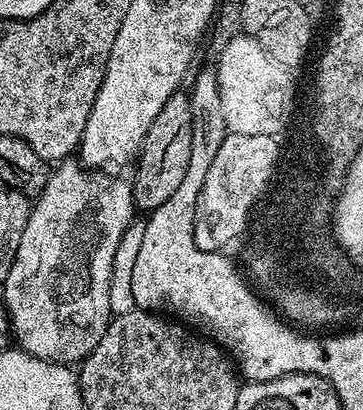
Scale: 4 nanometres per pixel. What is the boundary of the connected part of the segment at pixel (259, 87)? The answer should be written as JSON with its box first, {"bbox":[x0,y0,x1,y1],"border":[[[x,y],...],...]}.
{"bbox":[214,33,296,134],"border":[[[238,33],[221,49],[214,70],[220,86],[222,117],[229,132],[281,134],[280,130],[292,115],[292,102],[296,99],[296,87],[288,72],[291,70],[285,64],[274,62],[251,35]]]}

